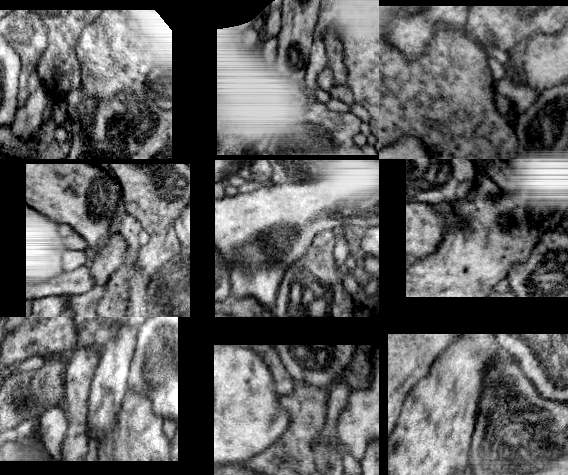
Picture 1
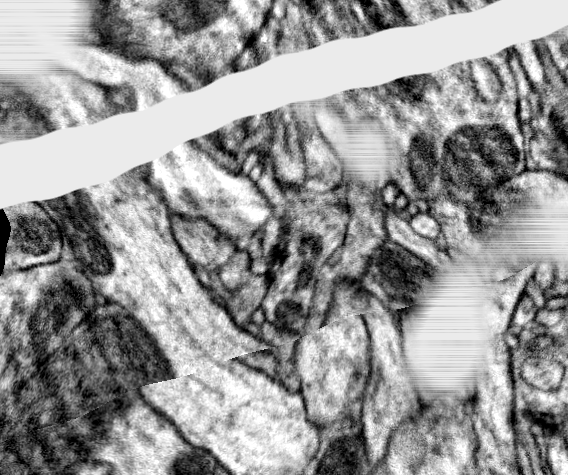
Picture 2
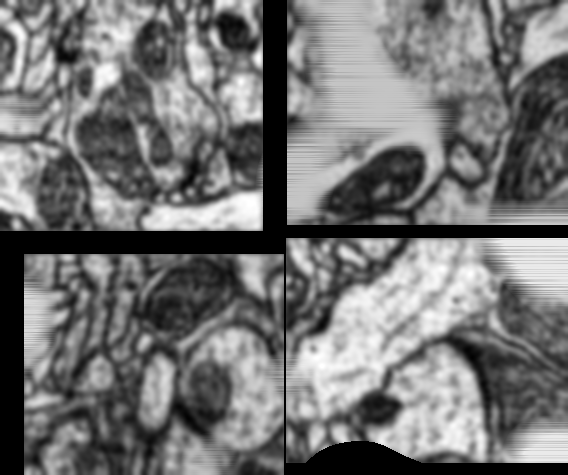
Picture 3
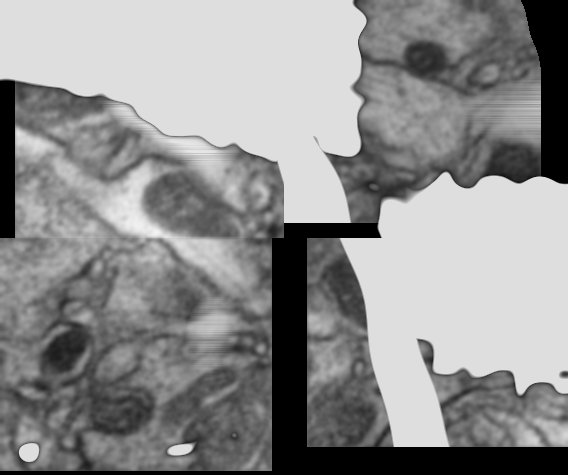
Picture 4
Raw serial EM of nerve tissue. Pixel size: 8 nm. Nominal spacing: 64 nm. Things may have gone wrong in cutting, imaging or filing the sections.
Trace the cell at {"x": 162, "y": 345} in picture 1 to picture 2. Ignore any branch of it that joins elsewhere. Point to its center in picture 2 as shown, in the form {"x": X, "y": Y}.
{"x": 331, "y": 352}

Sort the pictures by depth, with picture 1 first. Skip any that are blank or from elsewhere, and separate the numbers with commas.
1, 3, 4, 2

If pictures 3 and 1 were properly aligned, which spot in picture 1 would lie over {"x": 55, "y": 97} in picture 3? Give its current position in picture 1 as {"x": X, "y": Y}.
{"x": 53, "y": 123}

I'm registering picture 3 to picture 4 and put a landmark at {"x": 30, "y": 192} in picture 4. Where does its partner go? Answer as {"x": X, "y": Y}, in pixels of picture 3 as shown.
{"x": 479, "y": 56}

